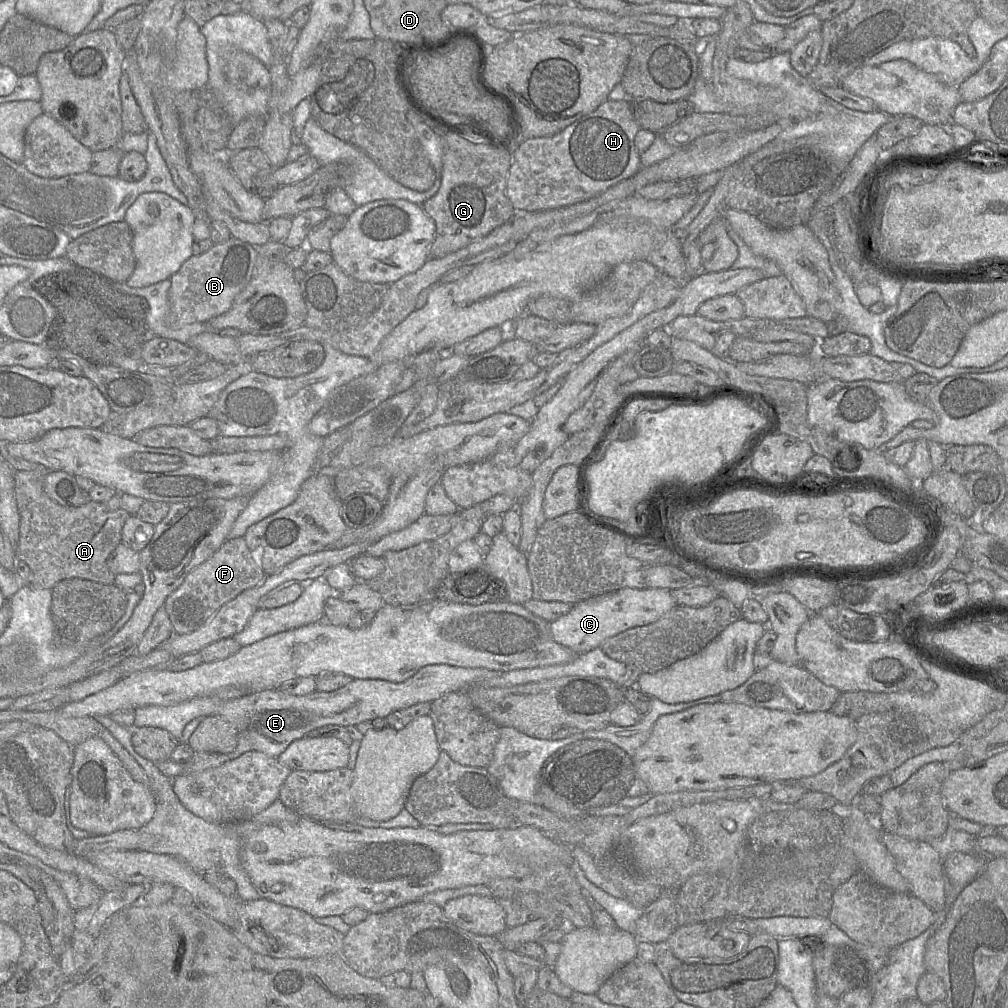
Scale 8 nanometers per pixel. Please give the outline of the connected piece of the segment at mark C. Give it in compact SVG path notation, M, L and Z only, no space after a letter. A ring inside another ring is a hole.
M621 588L573 604L570 612L549 623L550 632L557 643L581 654L627 629L655 622L675 605L671 590L666 588Z

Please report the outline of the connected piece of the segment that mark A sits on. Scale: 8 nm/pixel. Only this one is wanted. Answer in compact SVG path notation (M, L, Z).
M39 467L31 471L14 472L14 494L20 517L19 540L15 548L17 560L24 561L31 569L31 586L52 589L58 582L80 578L102 584L115 584L115 575L109 570L107 559L122 542L122 530L131 515L121 508L110 510L106 503L90 499L78 507L62 506L52 500L44 491L45 477L49 470Z

